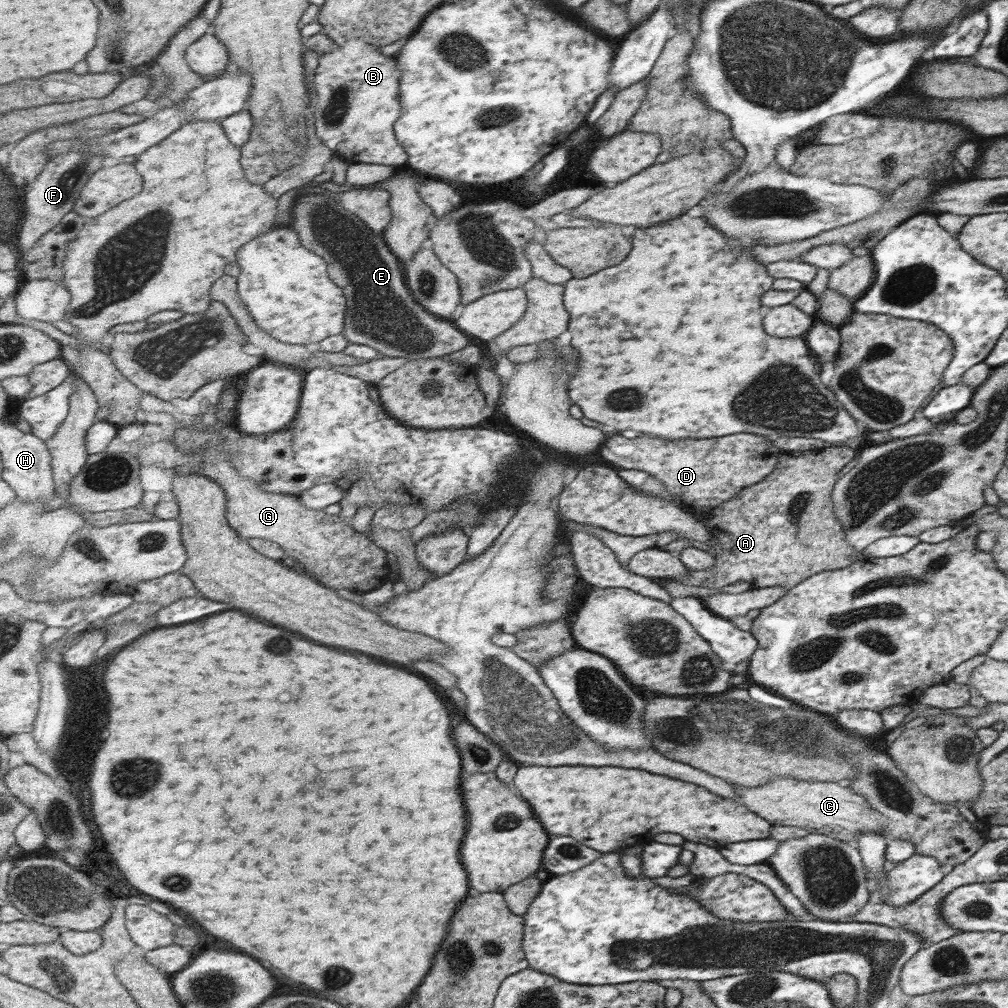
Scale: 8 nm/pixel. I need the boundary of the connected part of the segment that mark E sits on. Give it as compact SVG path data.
M315 190L313 200L299 200L297 199L293 205L293 223L291 226L298 232L298 236L302 241L303 245L306 245L308 249L313 252L319 252L319 256L327 256L326 260L331 264L331 278L344 290L347 297L347 312L346 312L346 330L343 332L346 339L350 343L364 344L373 348L376 348L379 353L384 356L392 358L407 358L408 361L422 360L422 359L433 359L433 358L444 358L447 354L453 354L453 352L459 352L465 347L469 346L471 338L465 331L457 330L451 322L447 322L447 319L438 317L435 313L429 312L418 300L415 300L414 294L411 290L410 280L407 278L407 263L399 260L399 257L393 254L391 248L388 247L387 239L378 237L377 233L368 226L367 223L363 223L353 212L346 210L340 203L339 199L325 198L325 194L319 196L319 192L325 192L325 190Z

